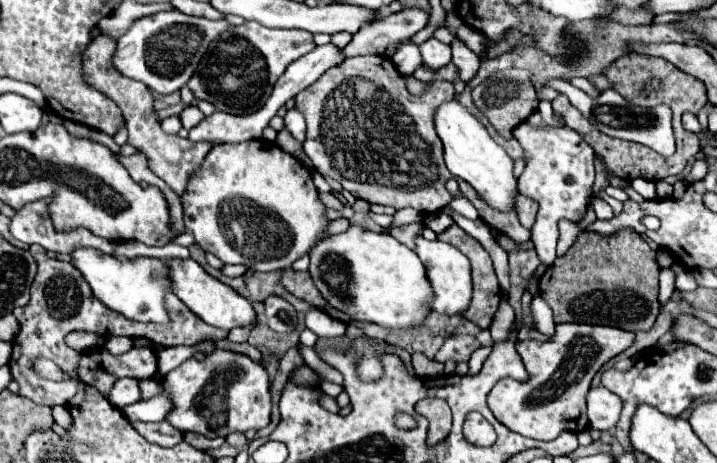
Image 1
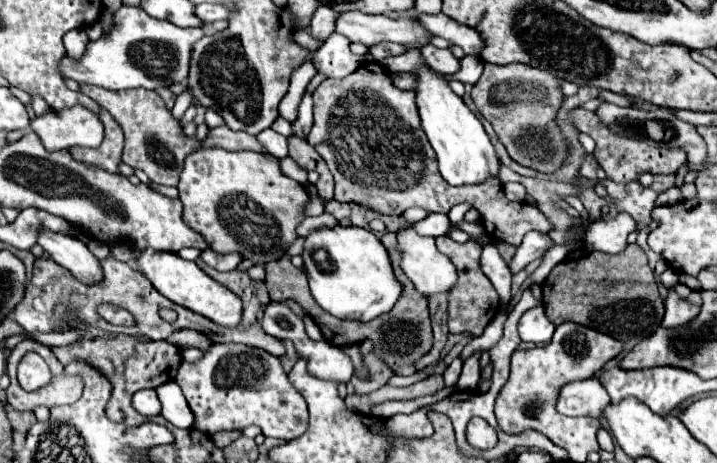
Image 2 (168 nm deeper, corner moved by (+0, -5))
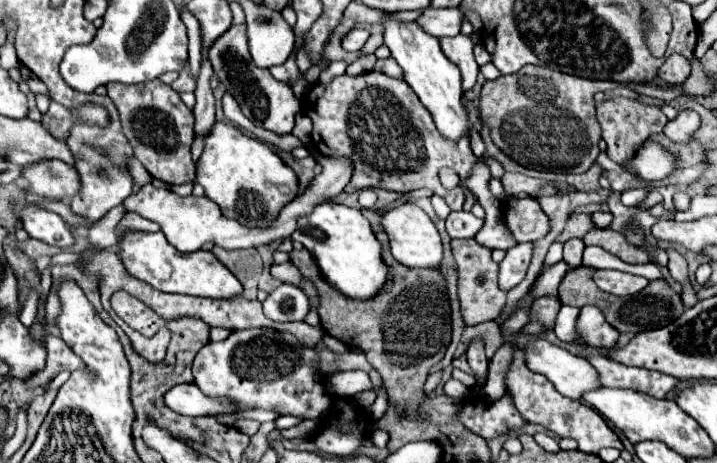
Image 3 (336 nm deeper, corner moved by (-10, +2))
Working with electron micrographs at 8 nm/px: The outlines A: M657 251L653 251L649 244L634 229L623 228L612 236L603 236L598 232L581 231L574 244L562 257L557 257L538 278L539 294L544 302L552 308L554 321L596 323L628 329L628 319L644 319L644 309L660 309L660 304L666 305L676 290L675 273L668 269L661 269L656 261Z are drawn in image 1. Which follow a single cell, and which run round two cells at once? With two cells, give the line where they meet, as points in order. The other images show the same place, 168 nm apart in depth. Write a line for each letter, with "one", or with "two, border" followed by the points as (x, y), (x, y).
A: two, border (661, 269), (658, 276), (657, 294), (657, 299), (661, 303)

